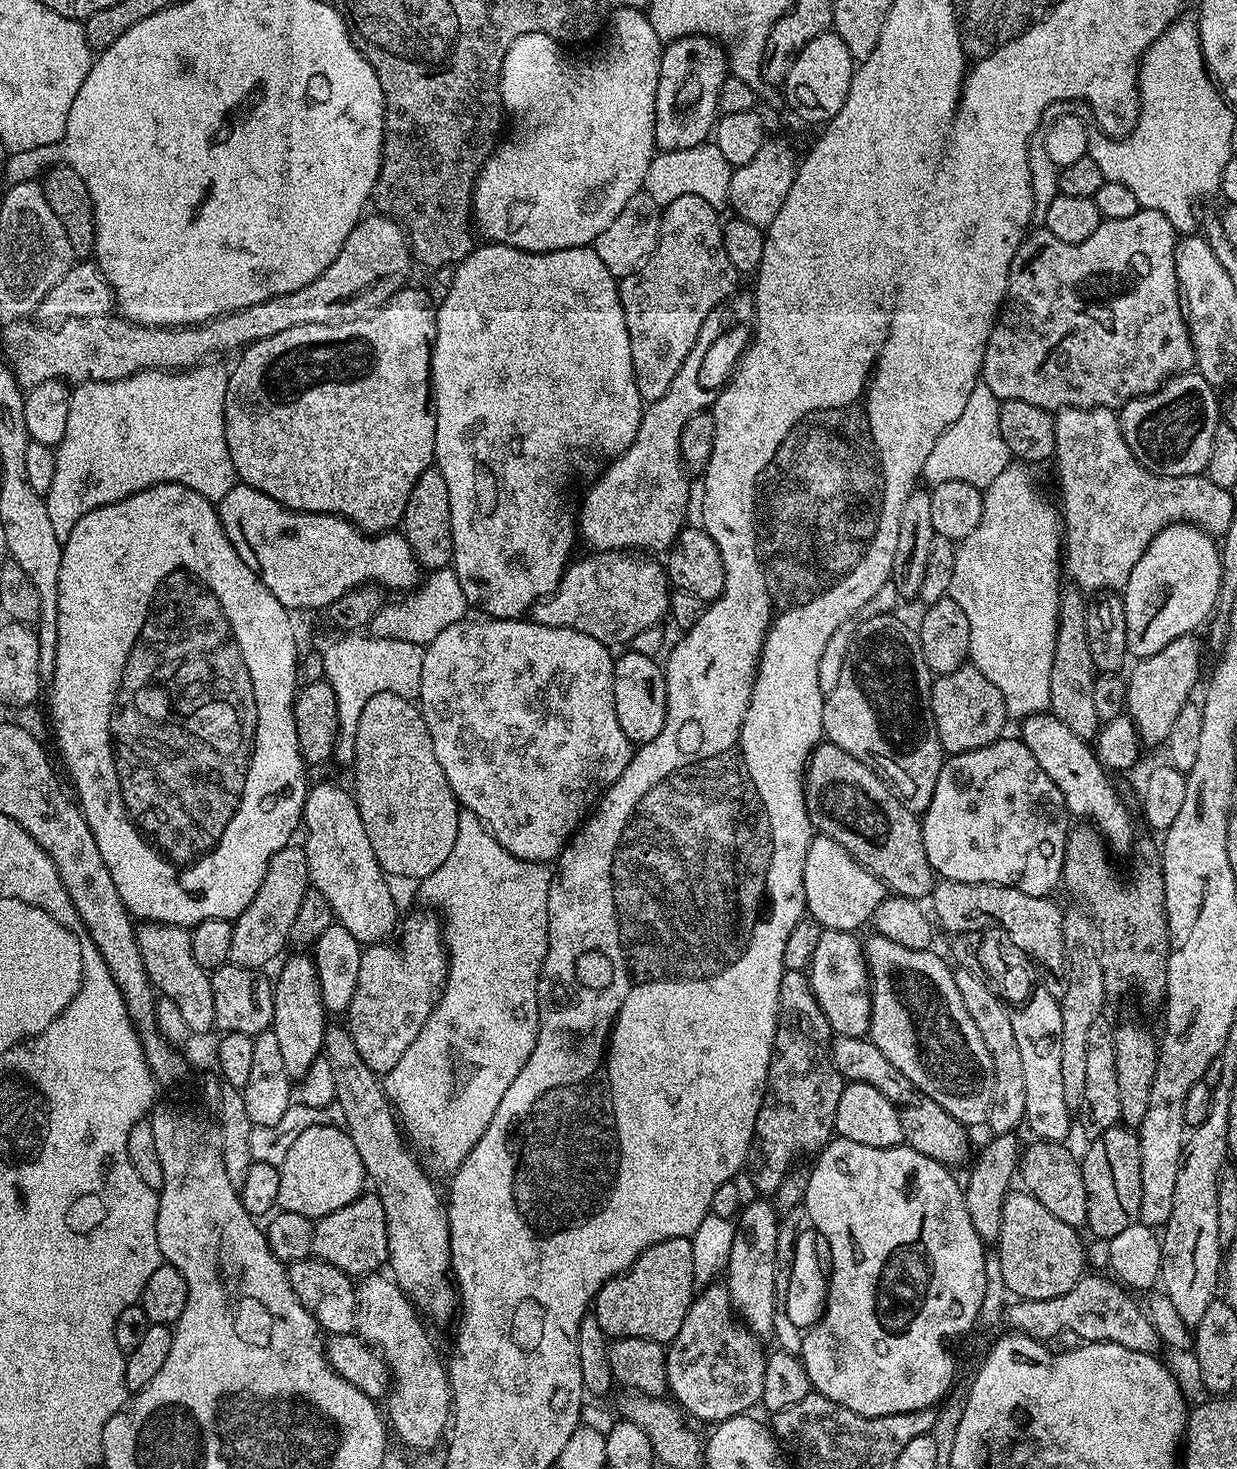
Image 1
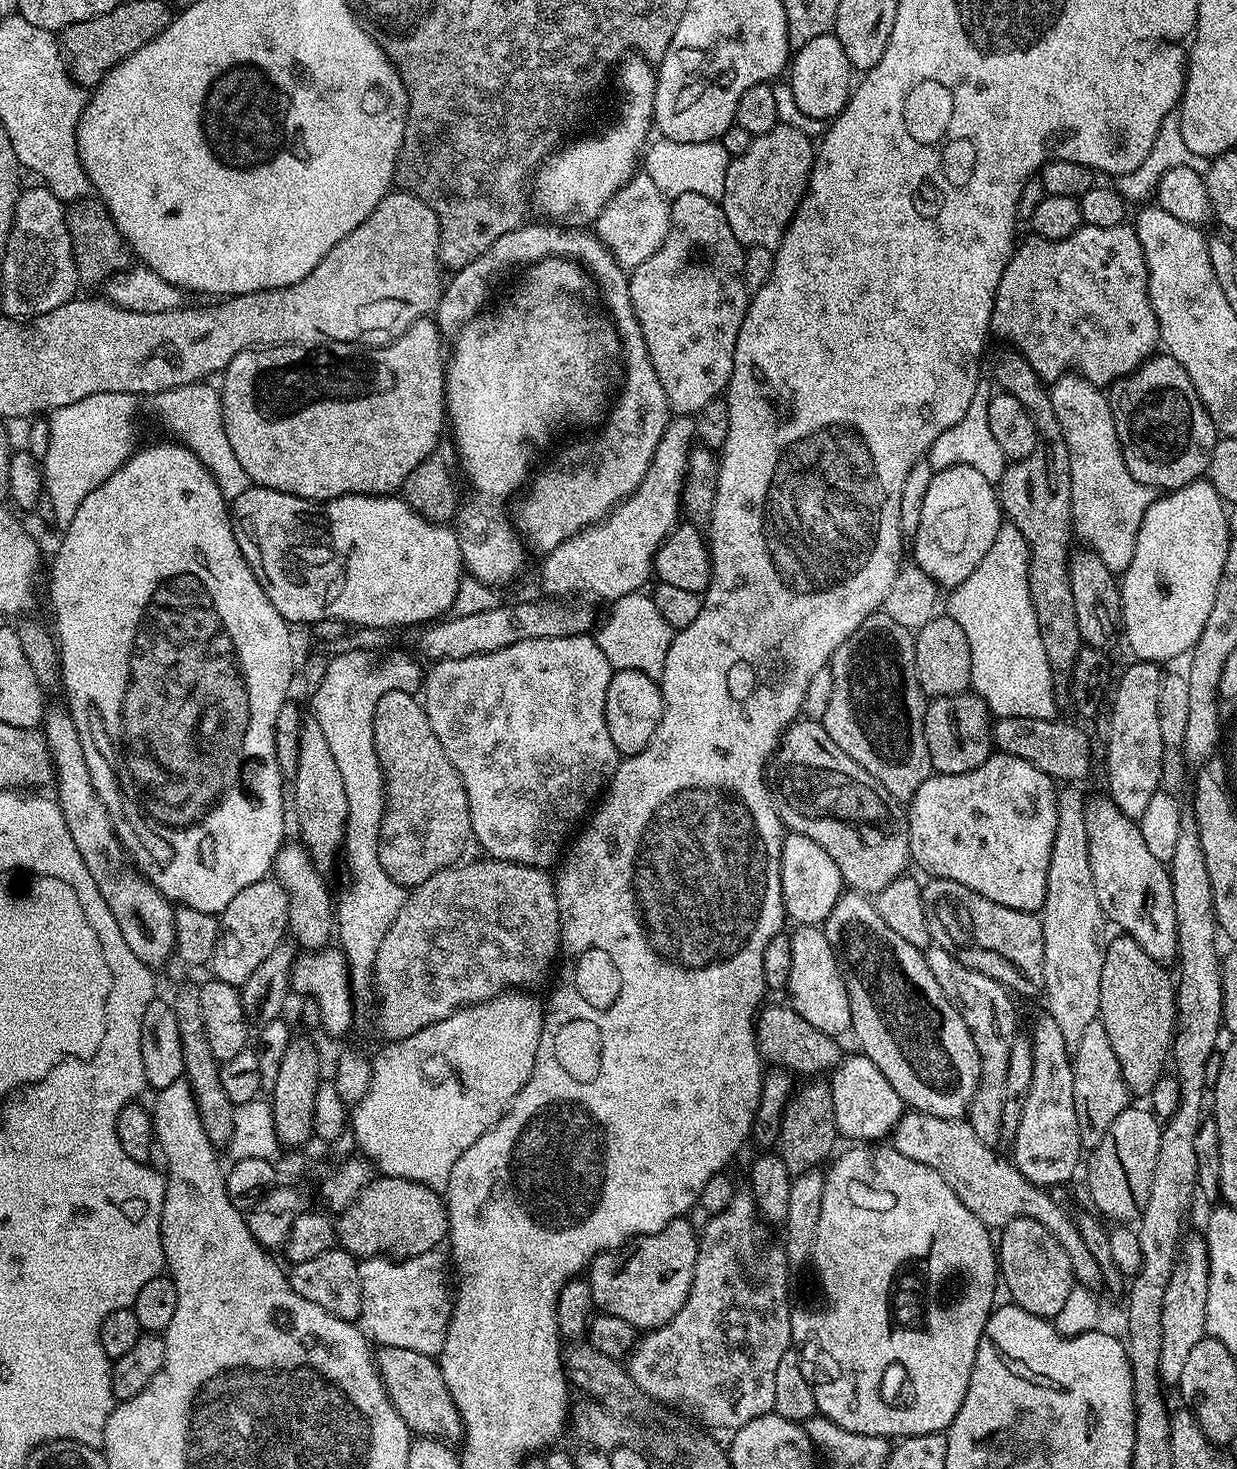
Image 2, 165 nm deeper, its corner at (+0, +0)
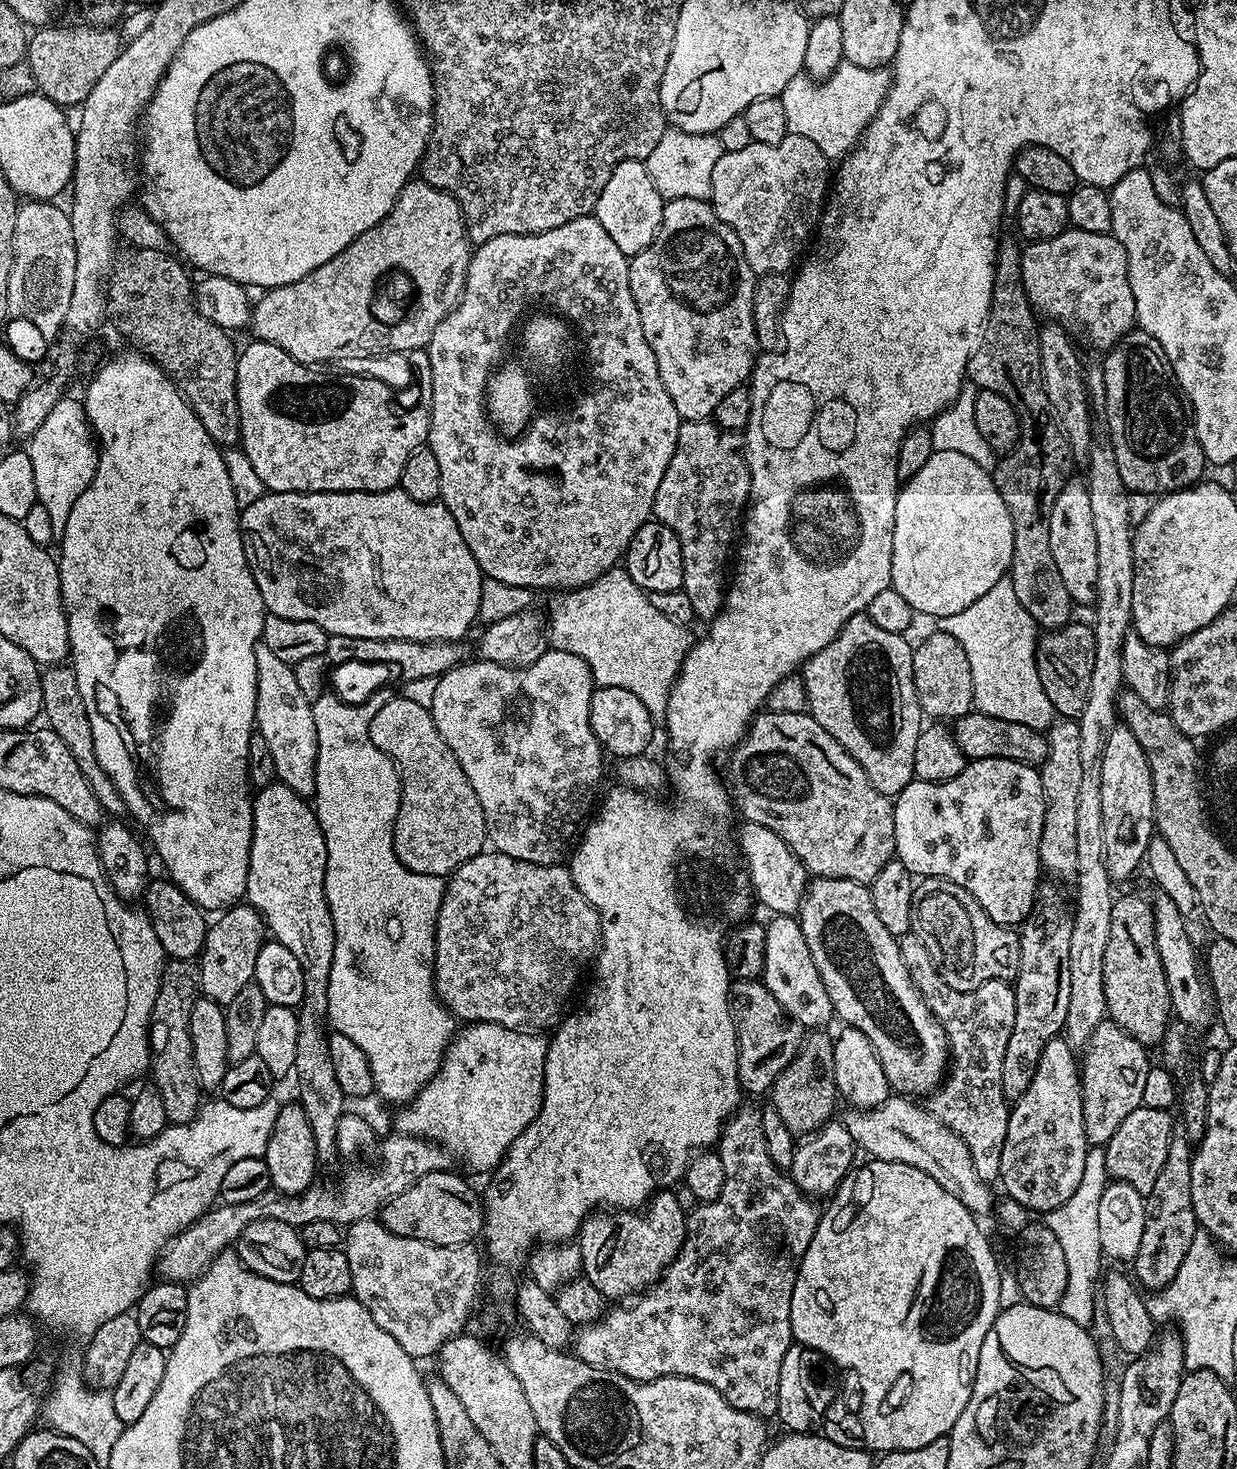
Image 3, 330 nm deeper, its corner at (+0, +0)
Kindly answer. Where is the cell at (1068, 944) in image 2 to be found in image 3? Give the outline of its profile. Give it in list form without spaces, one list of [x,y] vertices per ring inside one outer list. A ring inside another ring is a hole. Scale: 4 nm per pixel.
[[[1060,718],[1047,729],[1048,753],[1038,771],[1042,778],[1042,798],[1044,817],[1042,818],[1042,838],[1038,842],[1040,867],[1049,877],[1057,881],[1071,881],[1078,866],[1078,845],[1076,844],[1076,808],[1078,806],[1078,785],[1082,779],[1080,758],[1080,726],[1075,719]]]

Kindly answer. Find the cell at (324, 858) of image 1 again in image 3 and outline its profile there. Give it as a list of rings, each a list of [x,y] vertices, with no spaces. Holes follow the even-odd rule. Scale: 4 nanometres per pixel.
[[[263,642],[256,645],[256,723],[255,731],[266,738],[274,757],[276,780],[305,798],[316,794],[318,734],[314,726],[312,701],[302,694],[294,679],[293,665],[282,662]]]

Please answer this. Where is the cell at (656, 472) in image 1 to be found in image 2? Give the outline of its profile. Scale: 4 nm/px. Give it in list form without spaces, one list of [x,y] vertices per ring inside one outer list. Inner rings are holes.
[[[673,415],[658,442],[658,450],[654,450],[651,466],[632,494],[596,524],[566,538],[566,542],[543,557],[540,584],[549,597],[572,598],[575,592],[589,592],[611,602],[645,587],[648,576],[650,580],[654,572],[658,546],[682,516],[684,473],[688,470],[688,454],[694,447],[695,434],[696,421],[691,415]]]

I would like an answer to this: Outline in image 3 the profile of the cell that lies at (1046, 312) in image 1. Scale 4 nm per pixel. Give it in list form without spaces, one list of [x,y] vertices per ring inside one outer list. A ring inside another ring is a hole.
[[[1069,227],[1067,232],[1049,240],[1033,240],[1023,245],[1020,254],[1022,286],[1026,298],[1032,303],[1033,313],[1059,322],[1073,329],[1080,328],[1084,340],[1092,348],[1113,348],[1136,324],[1134,290],[1130,290],[1126,250],[1111,234],[1090,234],[1086,230]]]

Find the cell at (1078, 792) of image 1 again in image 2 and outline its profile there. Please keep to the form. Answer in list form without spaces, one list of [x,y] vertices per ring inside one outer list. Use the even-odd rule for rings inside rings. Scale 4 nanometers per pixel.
[[[1101,794],[1097,800],[1087,801],[1084,817],[1086,818],[1086,838],[1090,854],[1090,874],[1094,874],[1094,890],[1102,910],[1113,925],[1120,927],[1121,933],[1127,934],[1150,954],[1150,958],[1168,962],[1176,956],[1176,915],[1174,914],[1174,890],[1172,878],[1166,864],[1154,858],[1140,833],[1137,821],[1131,820],[1107,795]]]

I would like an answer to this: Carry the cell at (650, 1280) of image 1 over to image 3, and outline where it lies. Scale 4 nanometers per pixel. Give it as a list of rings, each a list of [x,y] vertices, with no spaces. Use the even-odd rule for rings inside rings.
[[[661,1190],[648,1201],[646,1210],[600,1210],[588,1217],[578,1233],[582,1250],[583,1279],[598,1286],[598,1290],[609,1301],[620,1302],[623,1296],[635,1297],[652,1287],[674,1262],[686,1238],[688,1217],[678,1206],[674,1191]]]

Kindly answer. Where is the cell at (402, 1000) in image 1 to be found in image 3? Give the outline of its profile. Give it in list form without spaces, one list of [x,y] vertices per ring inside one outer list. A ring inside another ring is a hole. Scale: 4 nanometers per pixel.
[[[485,850],[447,877],[436,919],[436,994],[457,1021],[552,1030],[564,1019],[580,971],[593,963],[599,949],[600,913],[574,886],[571,871],[560,867],[564,866],[531,864]]]

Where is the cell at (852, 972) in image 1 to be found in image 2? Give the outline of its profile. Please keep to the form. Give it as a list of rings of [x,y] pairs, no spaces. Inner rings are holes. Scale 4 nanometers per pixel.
[[[801,924],[791,933],[792,941],[790,942],[790,978],[786,995],[789,996],[790,1006],[802,1018],[806,1018],[806,1022],[810,1022],[810,1026],[814,1026],[814,1030],[822,1030],[822,1034],[827,1036],[843,1037],[843,1032],[847,1033],[852,1026],[850,1018],[850,998],[846,994],[846,986],[844,979],[840,973],[840,964],[836,961],[836,952],[830,946],[828,939],[824,937],[824,929],[820,926],[811,924]]]

